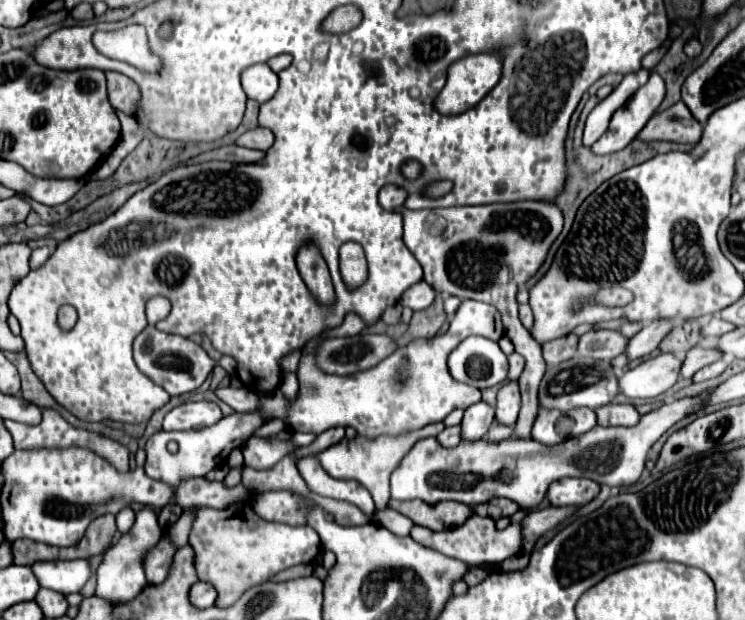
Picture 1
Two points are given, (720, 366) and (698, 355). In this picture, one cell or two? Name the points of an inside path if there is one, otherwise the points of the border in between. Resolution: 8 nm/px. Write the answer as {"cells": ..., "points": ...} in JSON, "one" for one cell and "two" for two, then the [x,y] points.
{"cells":"two","points":[[690,381],[698,370],[701,370],[702,368],[704,368],[704,366],[708,366],[708,364],[713,364],[714,362],[723,359]]}

